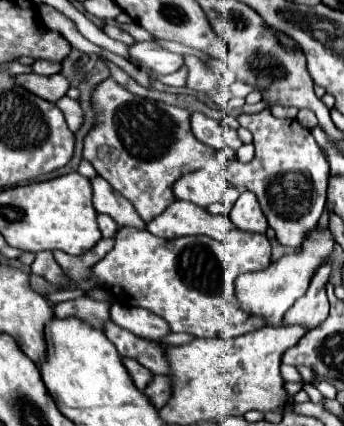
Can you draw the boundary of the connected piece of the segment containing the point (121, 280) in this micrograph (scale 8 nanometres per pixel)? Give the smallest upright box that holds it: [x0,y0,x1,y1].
[91,227,271,339]

